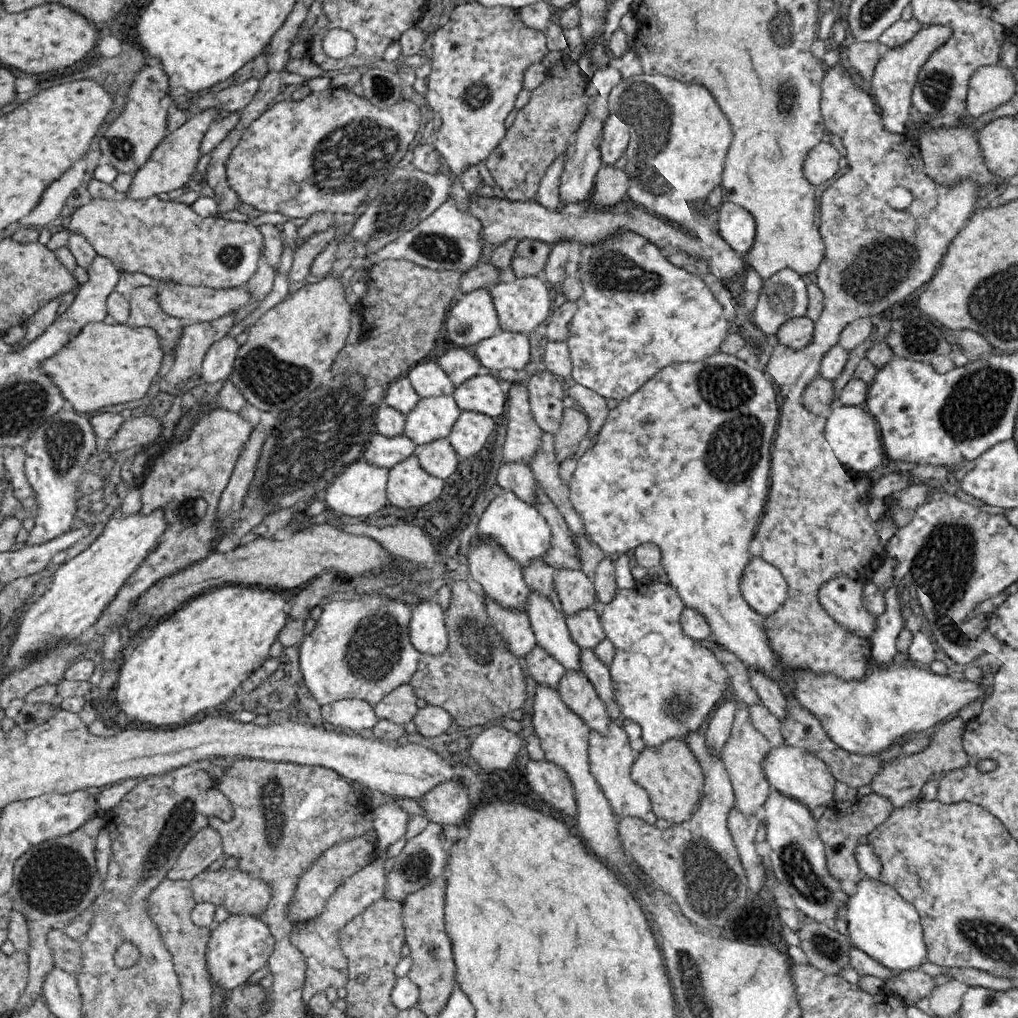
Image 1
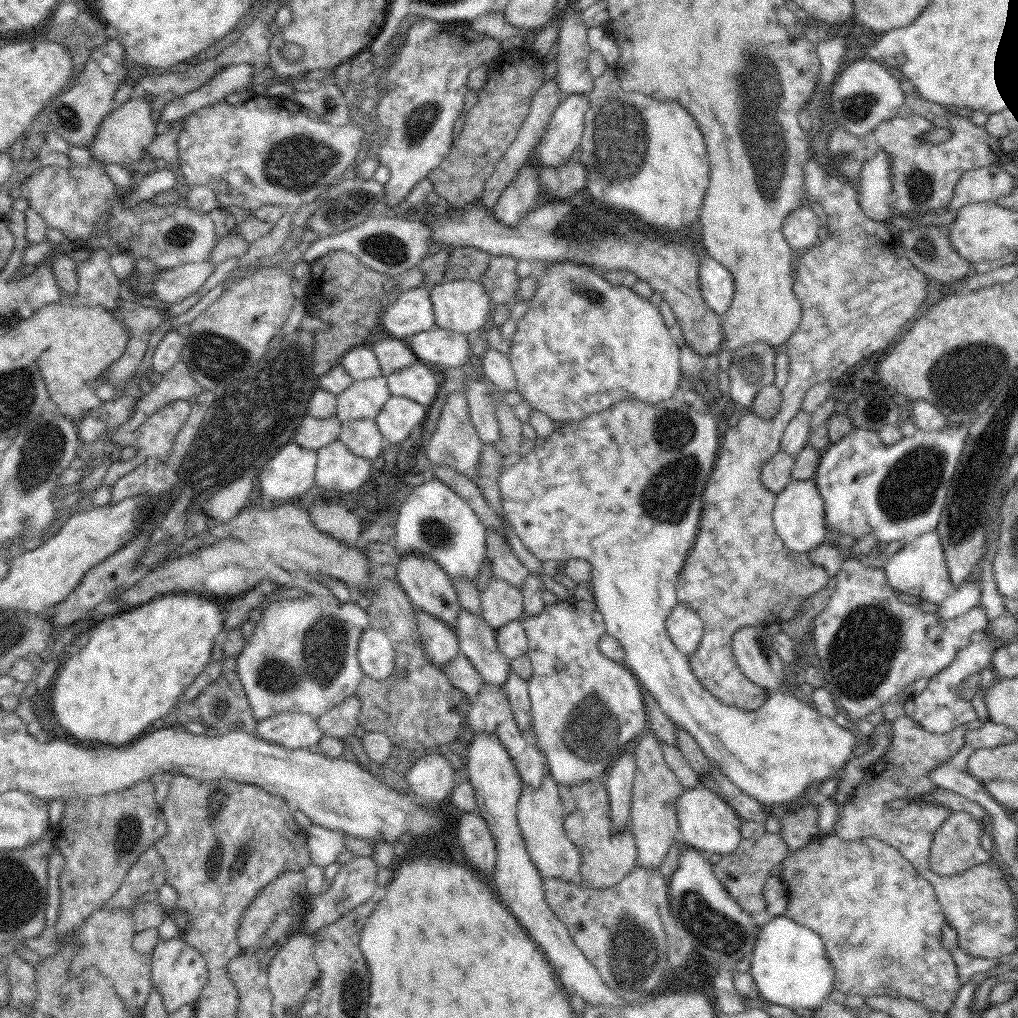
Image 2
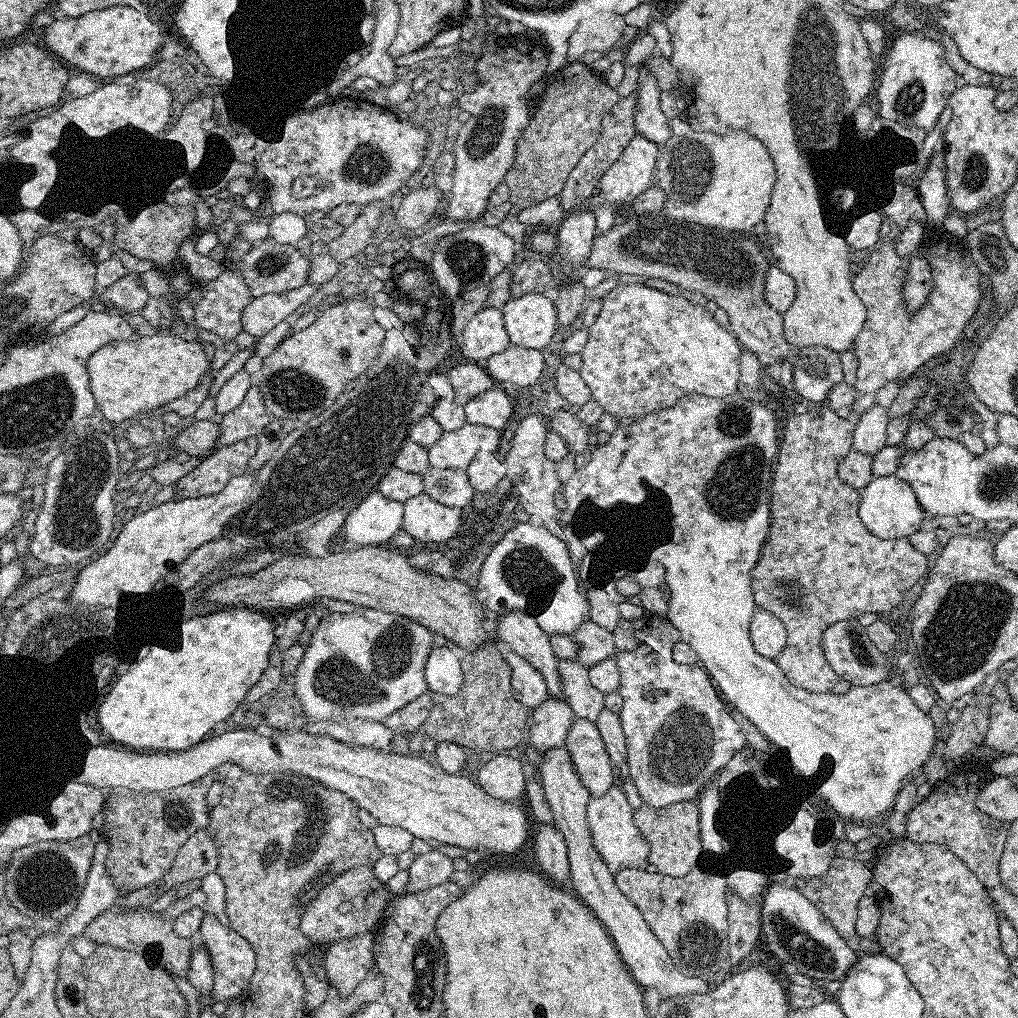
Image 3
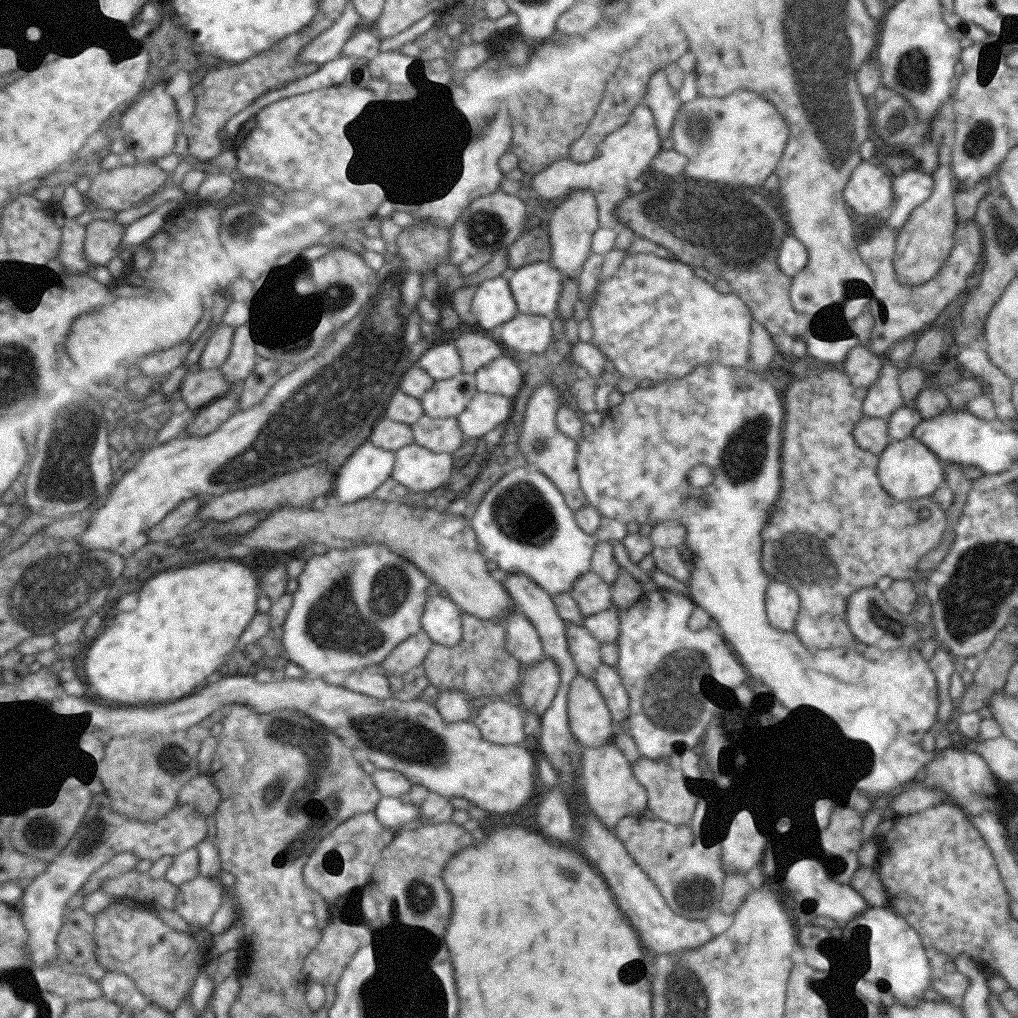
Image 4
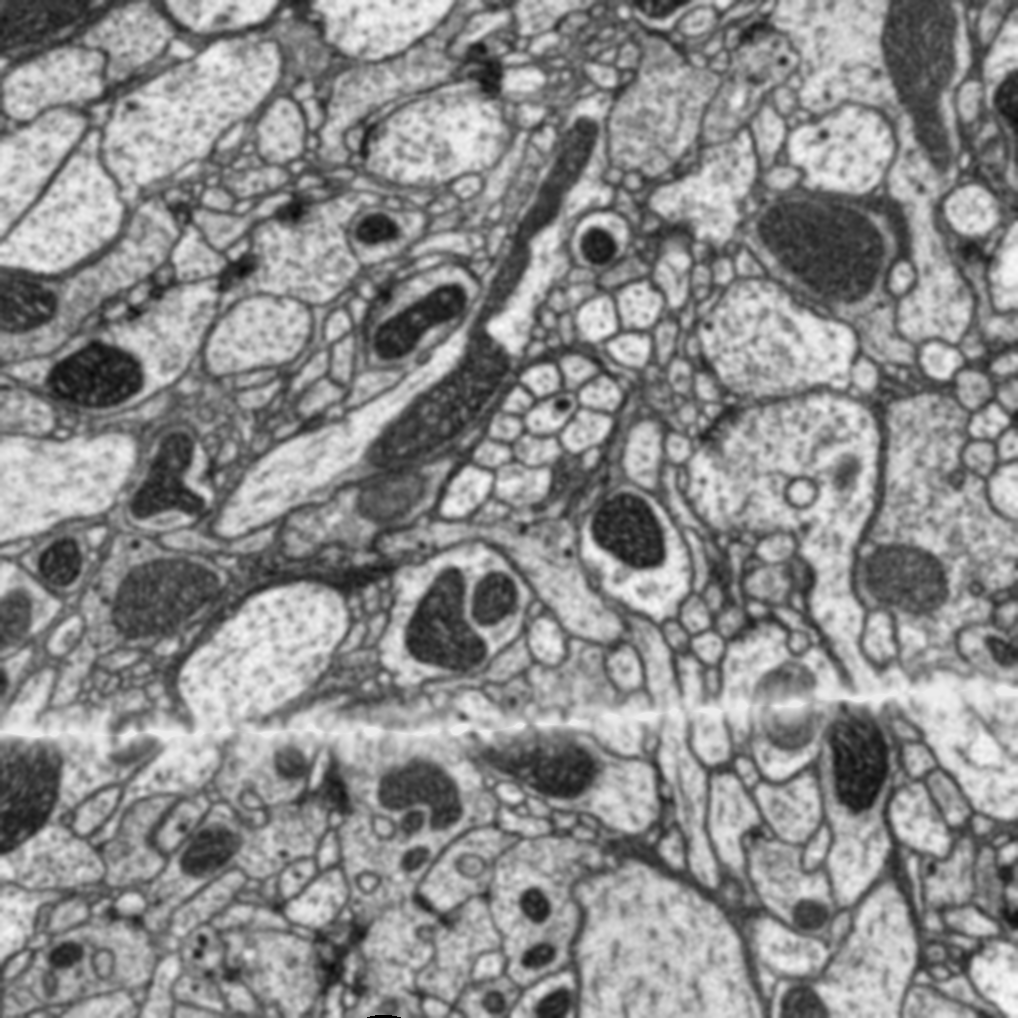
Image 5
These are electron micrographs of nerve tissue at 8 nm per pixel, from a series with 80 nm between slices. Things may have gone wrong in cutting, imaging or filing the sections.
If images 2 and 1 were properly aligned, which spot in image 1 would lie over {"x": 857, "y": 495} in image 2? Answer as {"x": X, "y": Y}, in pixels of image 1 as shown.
{"x": 922, "y": 418}

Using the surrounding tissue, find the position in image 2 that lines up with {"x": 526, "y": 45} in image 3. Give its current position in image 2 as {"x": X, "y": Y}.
{"x": 453, "y": 44}

